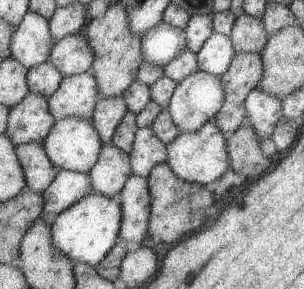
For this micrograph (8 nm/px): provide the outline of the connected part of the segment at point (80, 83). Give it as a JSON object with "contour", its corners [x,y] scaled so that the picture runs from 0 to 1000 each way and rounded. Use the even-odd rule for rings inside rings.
{"contour":[[[303,235],[280,256],[217,266],[191,315],[161,339],[161,381],[184,415],[220,405],[299,415],[326,346],[329,311]]]}

